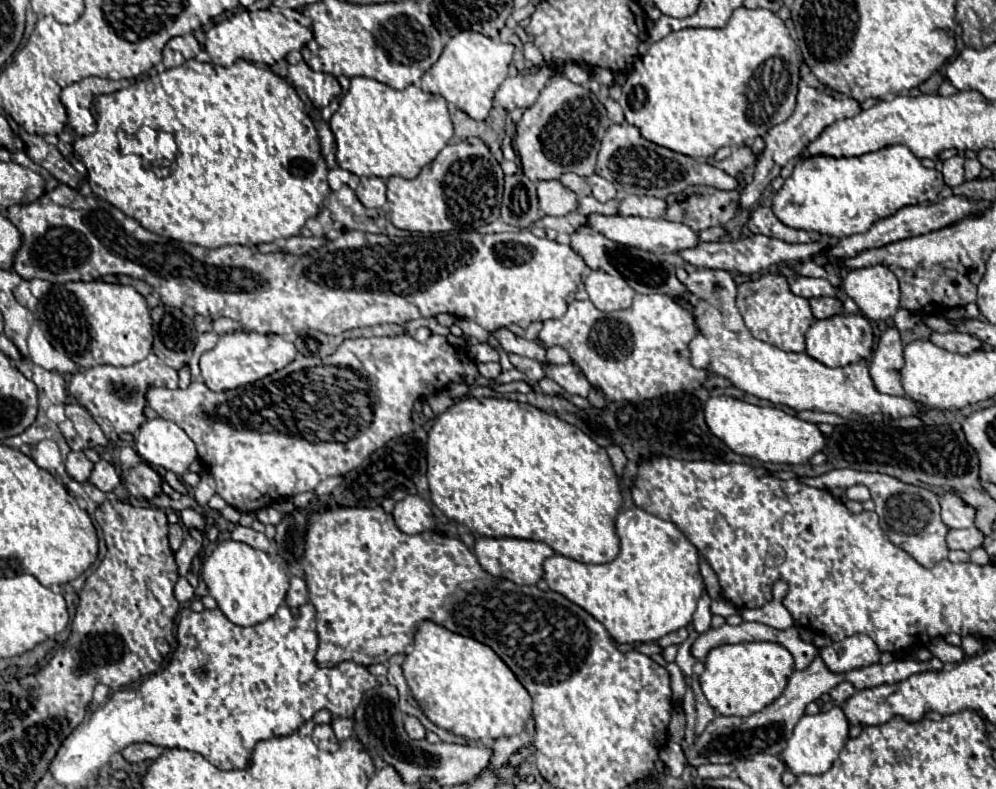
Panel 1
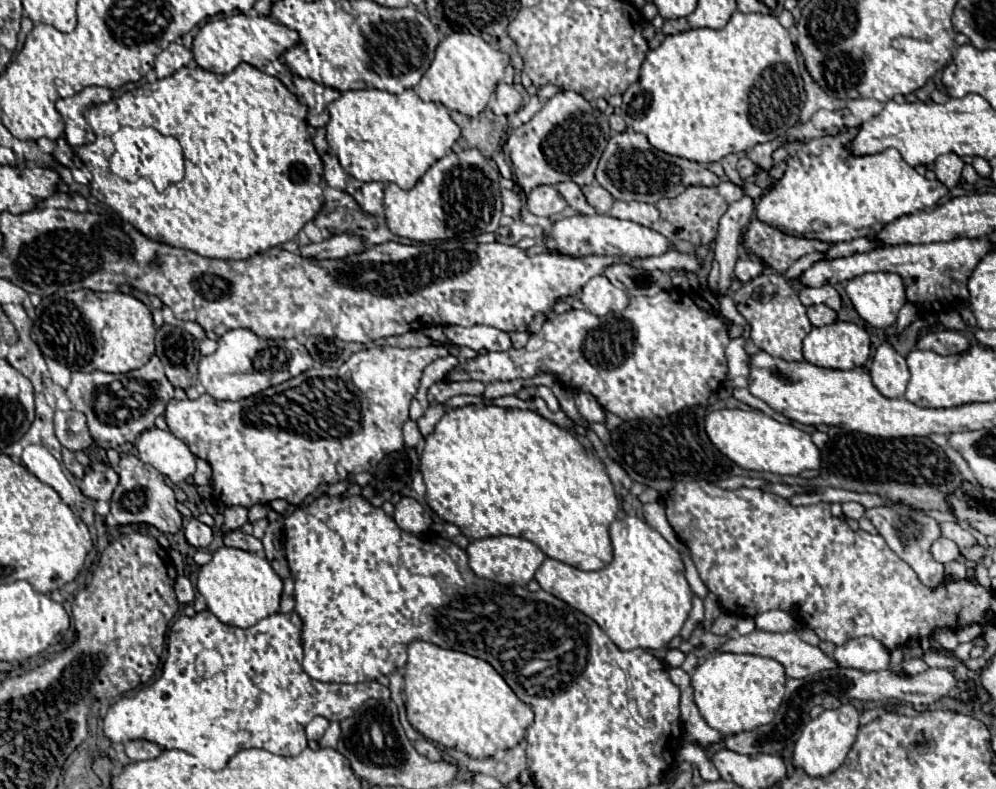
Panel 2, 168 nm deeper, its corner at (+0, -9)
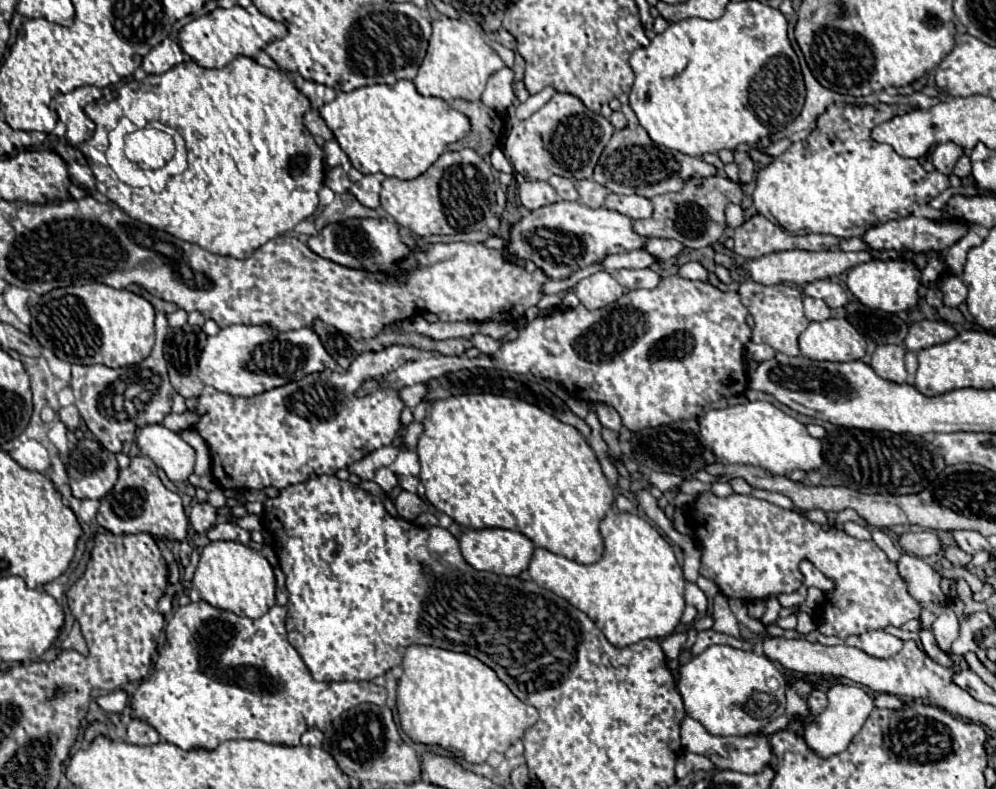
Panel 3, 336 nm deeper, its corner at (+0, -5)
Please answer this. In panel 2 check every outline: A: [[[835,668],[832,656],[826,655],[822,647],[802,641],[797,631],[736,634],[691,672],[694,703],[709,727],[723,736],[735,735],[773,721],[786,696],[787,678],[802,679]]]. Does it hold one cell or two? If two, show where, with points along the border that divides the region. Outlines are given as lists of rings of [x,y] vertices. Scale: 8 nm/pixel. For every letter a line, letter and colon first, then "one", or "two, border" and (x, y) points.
A: two, border (718, 651), (759, 654), (774, 658), (783, 666), (787, 677)

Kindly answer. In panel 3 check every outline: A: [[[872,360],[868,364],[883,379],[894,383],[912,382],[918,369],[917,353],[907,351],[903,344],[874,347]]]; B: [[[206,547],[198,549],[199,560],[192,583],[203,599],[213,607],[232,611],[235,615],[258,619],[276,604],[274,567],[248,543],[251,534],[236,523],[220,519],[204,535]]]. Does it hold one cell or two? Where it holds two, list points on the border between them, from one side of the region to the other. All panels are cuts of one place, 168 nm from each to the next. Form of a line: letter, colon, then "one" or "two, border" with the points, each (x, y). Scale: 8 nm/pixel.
A: two, border (907, 351), (904, 354), (903, 361), (910, 381)
B: two, border (206, 541), (236, 540), (248, 546)

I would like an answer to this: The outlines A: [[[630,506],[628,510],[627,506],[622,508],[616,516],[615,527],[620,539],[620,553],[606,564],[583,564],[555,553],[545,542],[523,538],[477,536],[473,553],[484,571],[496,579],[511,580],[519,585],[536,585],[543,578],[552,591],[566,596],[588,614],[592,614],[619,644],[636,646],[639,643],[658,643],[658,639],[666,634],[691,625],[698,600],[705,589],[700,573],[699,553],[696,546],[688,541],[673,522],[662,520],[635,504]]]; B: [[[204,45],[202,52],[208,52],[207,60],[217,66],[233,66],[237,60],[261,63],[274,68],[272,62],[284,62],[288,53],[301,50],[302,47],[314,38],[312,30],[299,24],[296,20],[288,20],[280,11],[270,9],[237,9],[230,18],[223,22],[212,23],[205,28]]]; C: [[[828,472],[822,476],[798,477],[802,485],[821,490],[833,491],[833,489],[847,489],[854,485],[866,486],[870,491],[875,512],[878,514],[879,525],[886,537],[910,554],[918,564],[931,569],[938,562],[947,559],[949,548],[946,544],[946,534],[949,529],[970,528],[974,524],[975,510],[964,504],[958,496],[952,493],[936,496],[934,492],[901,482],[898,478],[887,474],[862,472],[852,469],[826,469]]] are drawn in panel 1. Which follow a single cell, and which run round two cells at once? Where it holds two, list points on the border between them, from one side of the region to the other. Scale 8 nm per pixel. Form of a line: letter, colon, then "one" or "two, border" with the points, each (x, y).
A: two, border (554, 553), (542, 563), (543, 577)
B: one
C: two, border (939, 497), (940, 518), (949, 528)

